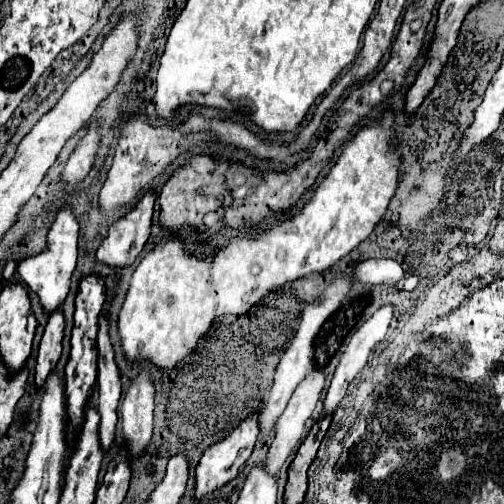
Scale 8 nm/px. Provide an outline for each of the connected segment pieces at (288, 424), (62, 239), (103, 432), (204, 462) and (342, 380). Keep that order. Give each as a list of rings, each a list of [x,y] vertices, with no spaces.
[[[311,370],[305,380],[295,388],[285,412],[281,414],[275,438],[269,446],[269,454],[265,460],[265,470],[271,476],[277,476],[293,448],[301,442],[305,420],[313,414],[315,404],[321,396],[321,390],[325,386],[325,376],[321,370]]]
[[[61,208],[55,214],[55,222],[49,230],[47,252],[31,256],[31,258],[19,262],[19,266],[17,266],[21,280],[39,296],[39,302],[41,302],[45,314],[51,314],[51,310],[61,308],[63,302],[67,300],[69,286],[71,286],[71,274],[73,274],[75,262],[77,262],[77,232],[79,232],[79,224],[75,220],[71,208]]]
[[[101,320],[97,334],[97,350],[99,350],[99,374],[97,374],[97,412],[101,416],[99,422],[99,442],[103,450],[109,450],[115,440],[117,428],[117,406],[121,398],[121,380],[119,370],[113,358],[113,346],[107,334],[107,322]]]
[[[249,416],[247,420],[243,420],[237,430],[233,430],[225,440],[217,442],[215,446],[207,448],[203,458],[199,460],[197,464],[197,478],[195,478],[195,500],[203,498],[205,494],[211,494],[223,486],[227,486],[227,482],[231,482],[235,476],[237,476],[237,470],[239,466],[245,464],[245,460],[251,456],[253,452],[253,444],[259,436],[259,426],[257,426],[257,416]]]
[[[389,304],[381,306],[351,338],[347,350],[343,352],[339,366],[335,370],[335,376],[331,380],[331,386],[327,390],[327,396],[323,400],[323,412],[321,418],[331,416],[339,402],[343,400],[349,382],[363,370],[363,366],[367,364],[367,356],[373,350],[373,346],[383,340],[383,336],[387,334],[389,322],[393,318],[393,308]]]

